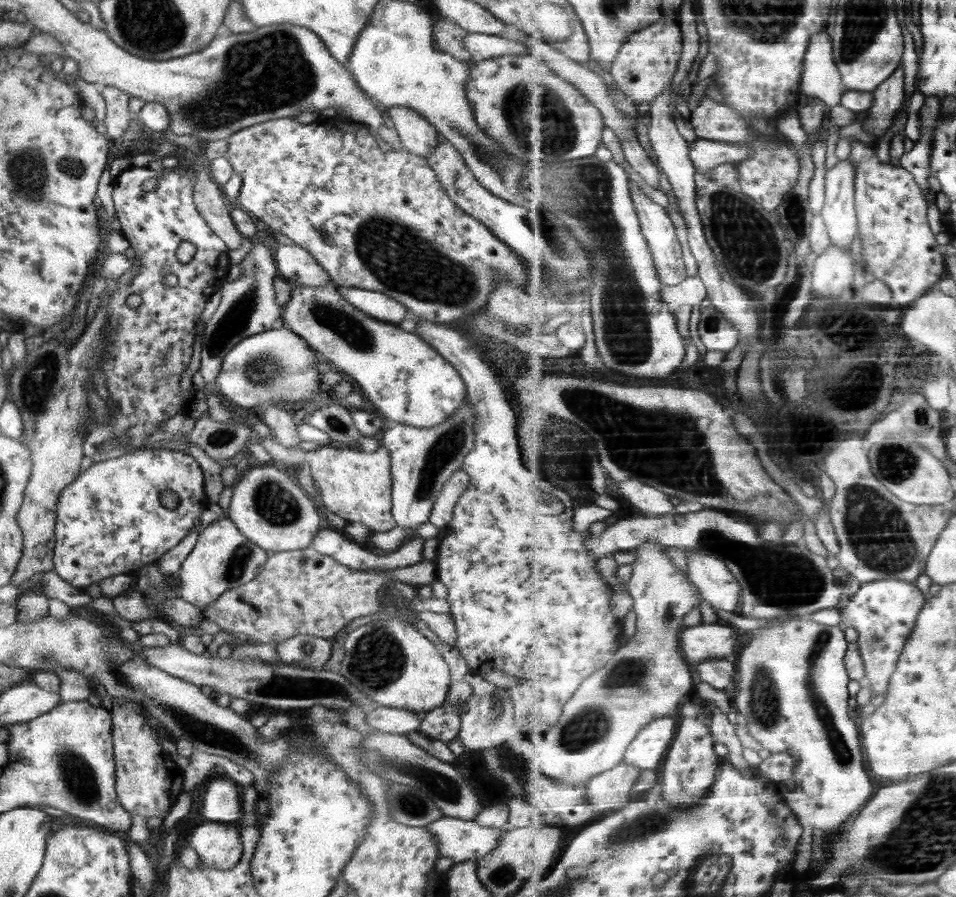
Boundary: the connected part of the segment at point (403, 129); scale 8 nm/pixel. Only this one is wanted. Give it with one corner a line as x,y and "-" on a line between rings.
393,107
387,109
386,118
393,121
403,150
428,160
439,146
437,130
414,110

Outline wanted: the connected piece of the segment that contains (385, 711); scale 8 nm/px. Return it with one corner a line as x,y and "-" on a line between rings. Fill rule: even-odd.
379,705
365,714
368,725
382,733
404,735
418,731
425,713

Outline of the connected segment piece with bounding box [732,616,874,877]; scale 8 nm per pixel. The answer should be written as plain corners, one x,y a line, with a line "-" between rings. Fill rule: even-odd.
800,616
792,618
778,617
776,619
765,620
767,626
765,626
758,635
754,636
752,641
746,645
745,649
738,655
737,664
739,666
739,676
737,678
737,686
735,688
736,696
732,701
733,707
736,707
739,711
738,714
749,717
749,723
747,724
751,737
756,738
763,748
768,749
771,753
778,754
778,752
788,752
798,760
798,765
794,769
794,779
796,780
797,790
792,794
788,794
788,805
794,809
794,812
799,816
800,822
804,825
806,832
803,836
801,848
799,850
799,858
794,864
794,872
796,876
802,872
809,876
811,872
812,864
812,839
814,836
814,830
820,828
824,831
828,830
827,834
839,834
848,830
854,822
856,822
859,814
870,803
870,796
874,796
874,780
870,776
870,770
866,770
866,760
864,760
864,751
862,750
862,731
863,729
858,726
856,720
852,720
850,716
850,698
851,696
851,673
847,667
848,649
851,646
850,640
846,638
846,632
844,625
828,626
828,624
820,624
816,622
814,618
810,616

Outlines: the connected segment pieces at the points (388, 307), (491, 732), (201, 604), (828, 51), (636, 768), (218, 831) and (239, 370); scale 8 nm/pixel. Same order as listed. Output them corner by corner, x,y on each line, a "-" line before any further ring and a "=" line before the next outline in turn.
337,287
348,304
382,322
400,324
409,315
407,308
385,294
356,287
=
472,672
464,676
464,681
471,687
472,695
465,704
468,710
460,712
461,726
456,739
460,739
464,748
470,750
494,748
506,742
513,742
518,737
518,727
514,720
514,704
509,690
500,689
=
222,515
198,533
192,552
188,554
178,572
179,597
200,610
206,609
224,592
256,578
266,564
266,551
250,542
228,517
=
827,29
812,36
802,91
808,97
818,97
829,107
834,107
842,105
849,89
844,85
840,67
834,58
834,42
=
624,760
614,769
590,779
588,783
588,790
590,790
588,792
588,801
594,802
594,805
598,806
600,810
620,810
620,808
624,808
630,802
632,788
636,786
638,778
642,776
642,770
643,768
640,765
631,765
=
200,824
190,836
189,846
194,848
200,862
210,868
228,870
236,866
242,856
242,840
236,824
=
274,327
266,332
260,332
260,334
252,334
234,345
222,361
216,382
218,382
224,398
228,398
236,406
242,406
242,408
252,408
256,405
265,406
270,403
282,404
284,400
298,400
298,398
306,400
306,398
313,398
315,393
325,388
320,384
319,361
320,356
315,354
300,336
294,334
290,329

